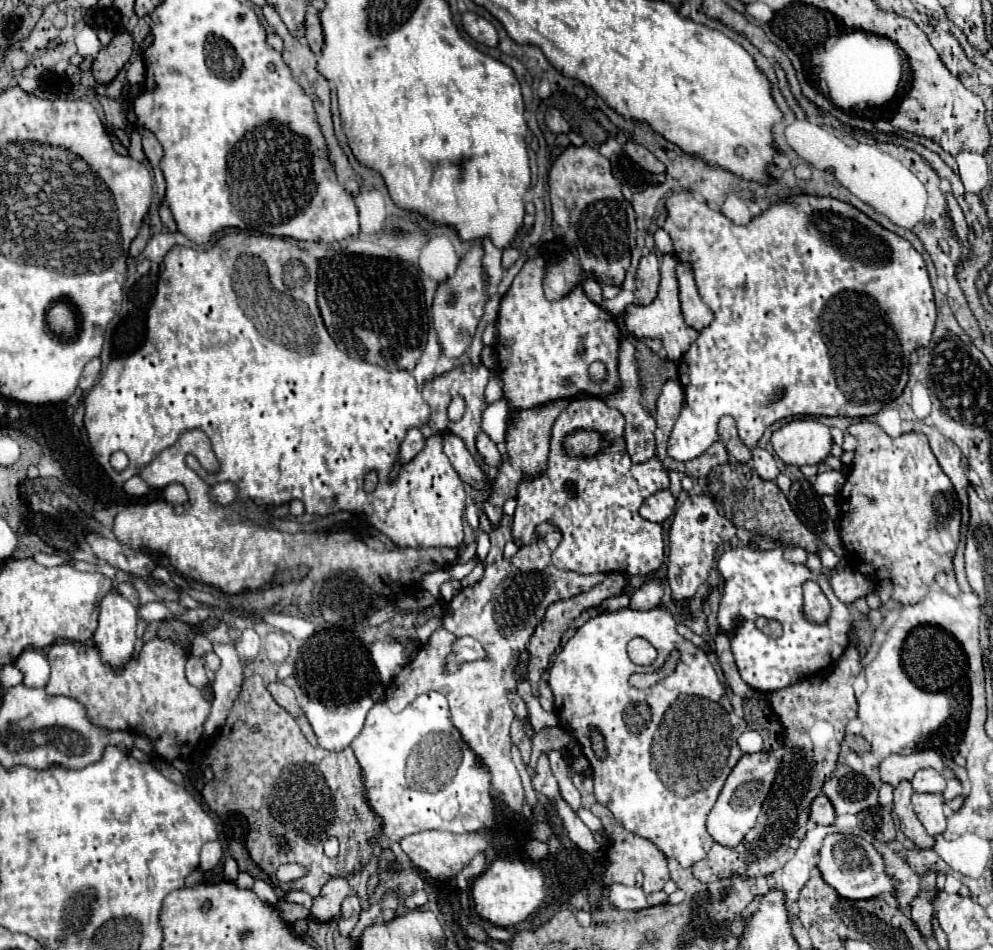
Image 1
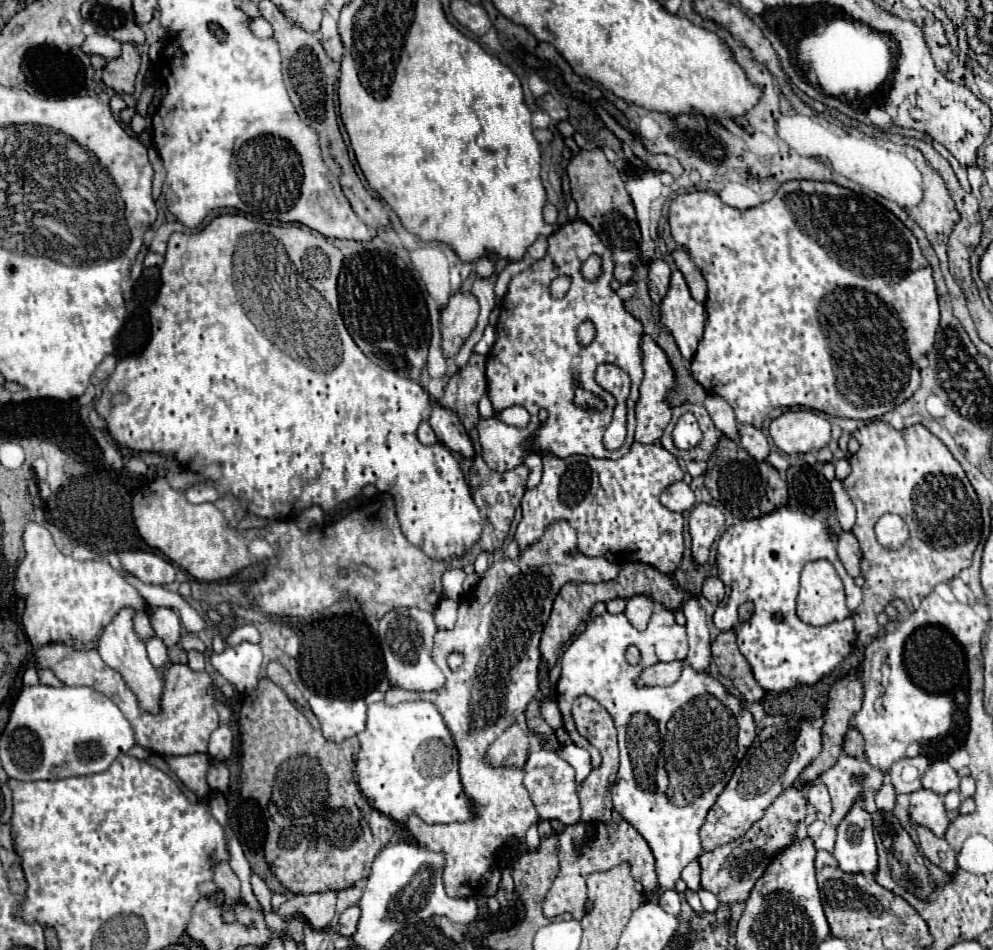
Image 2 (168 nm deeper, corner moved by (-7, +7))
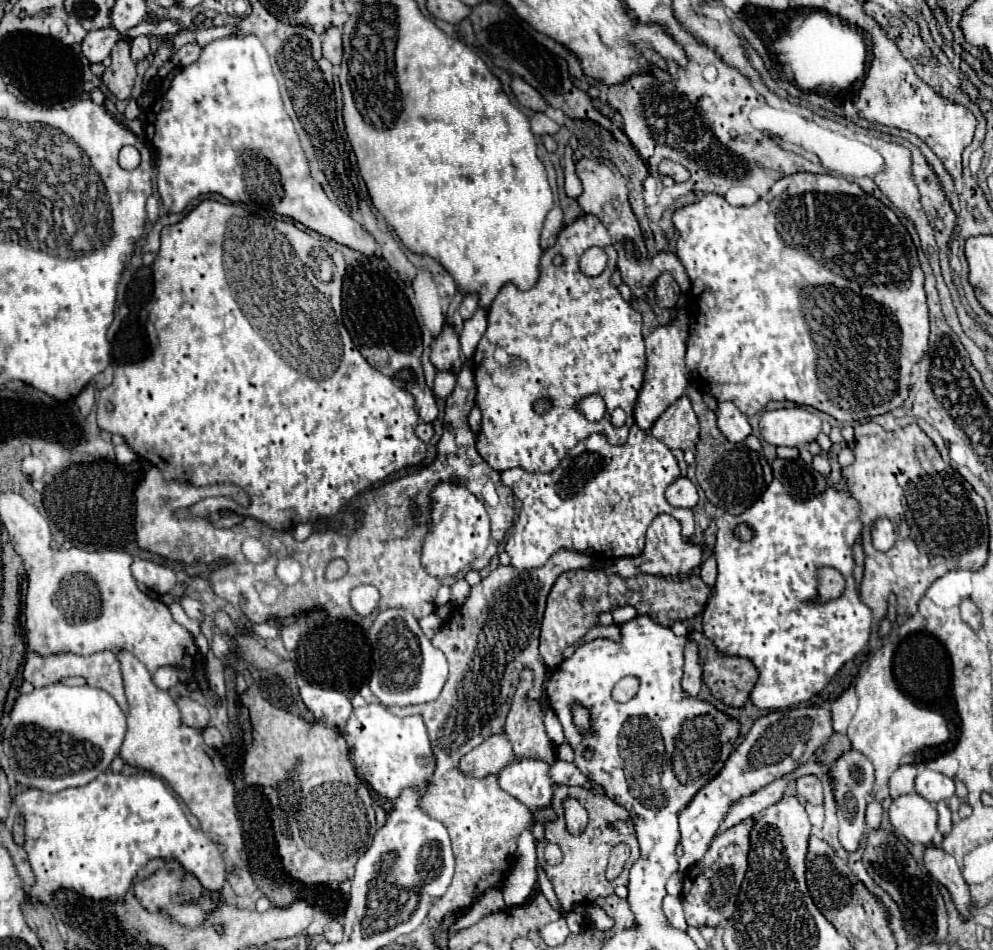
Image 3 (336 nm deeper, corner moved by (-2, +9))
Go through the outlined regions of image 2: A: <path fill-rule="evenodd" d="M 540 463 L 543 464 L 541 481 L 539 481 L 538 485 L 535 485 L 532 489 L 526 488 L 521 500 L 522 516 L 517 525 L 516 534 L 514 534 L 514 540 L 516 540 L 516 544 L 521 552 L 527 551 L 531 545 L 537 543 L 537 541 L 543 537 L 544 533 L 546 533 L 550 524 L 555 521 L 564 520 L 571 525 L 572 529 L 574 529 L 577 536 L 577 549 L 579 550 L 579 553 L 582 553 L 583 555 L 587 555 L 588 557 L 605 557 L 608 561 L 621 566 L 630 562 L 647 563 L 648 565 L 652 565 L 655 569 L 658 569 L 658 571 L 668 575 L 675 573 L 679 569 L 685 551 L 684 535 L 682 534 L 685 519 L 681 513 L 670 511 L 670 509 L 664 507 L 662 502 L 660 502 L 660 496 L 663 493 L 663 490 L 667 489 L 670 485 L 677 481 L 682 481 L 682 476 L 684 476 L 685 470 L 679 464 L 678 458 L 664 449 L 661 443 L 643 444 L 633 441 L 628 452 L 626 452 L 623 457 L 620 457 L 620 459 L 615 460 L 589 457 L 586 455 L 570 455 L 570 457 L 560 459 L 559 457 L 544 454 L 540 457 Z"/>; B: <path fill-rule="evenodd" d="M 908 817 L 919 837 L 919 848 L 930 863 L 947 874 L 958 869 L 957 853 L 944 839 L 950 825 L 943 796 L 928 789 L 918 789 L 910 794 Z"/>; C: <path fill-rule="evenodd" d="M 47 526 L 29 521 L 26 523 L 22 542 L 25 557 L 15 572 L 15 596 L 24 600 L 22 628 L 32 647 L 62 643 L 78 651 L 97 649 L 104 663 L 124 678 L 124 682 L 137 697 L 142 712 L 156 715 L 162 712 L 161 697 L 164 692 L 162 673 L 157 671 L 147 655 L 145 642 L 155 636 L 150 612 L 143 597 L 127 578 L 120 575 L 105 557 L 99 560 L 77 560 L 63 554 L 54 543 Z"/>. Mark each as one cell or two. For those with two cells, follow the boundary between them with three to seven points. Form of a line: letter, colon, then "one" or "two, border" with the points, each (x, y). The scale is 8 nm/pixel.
A: one
B: two, border (915, 826), (919, 825), (928, 828), (936, 836), (943, 838)
C: two, border (144, 642), (133, 632), (133, 613), (127, 607), (122, 608), (102, 630), (97, 648)

